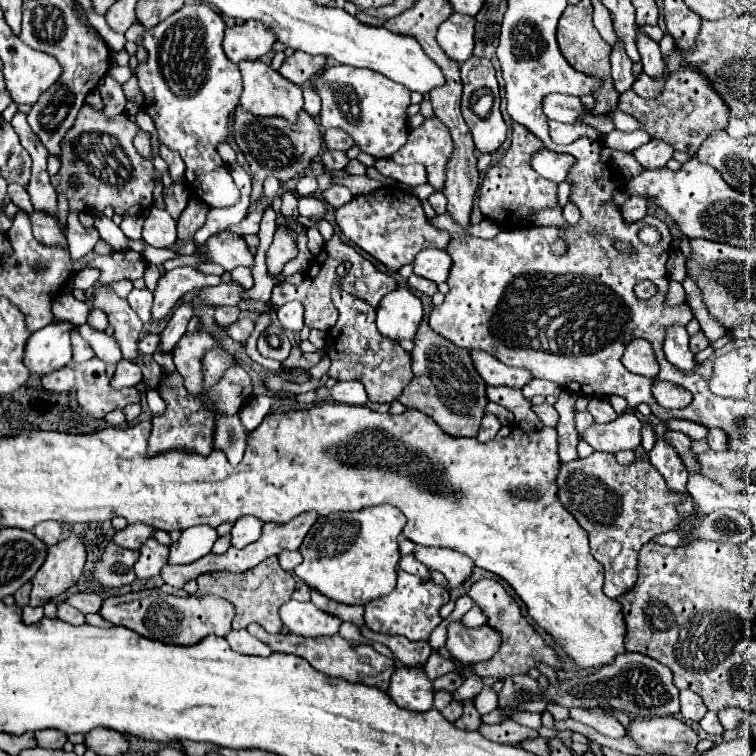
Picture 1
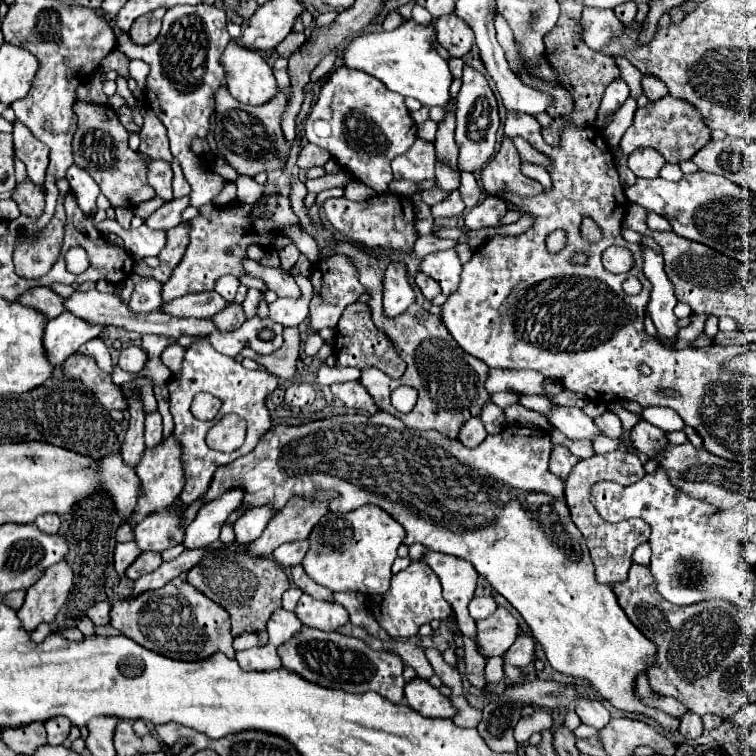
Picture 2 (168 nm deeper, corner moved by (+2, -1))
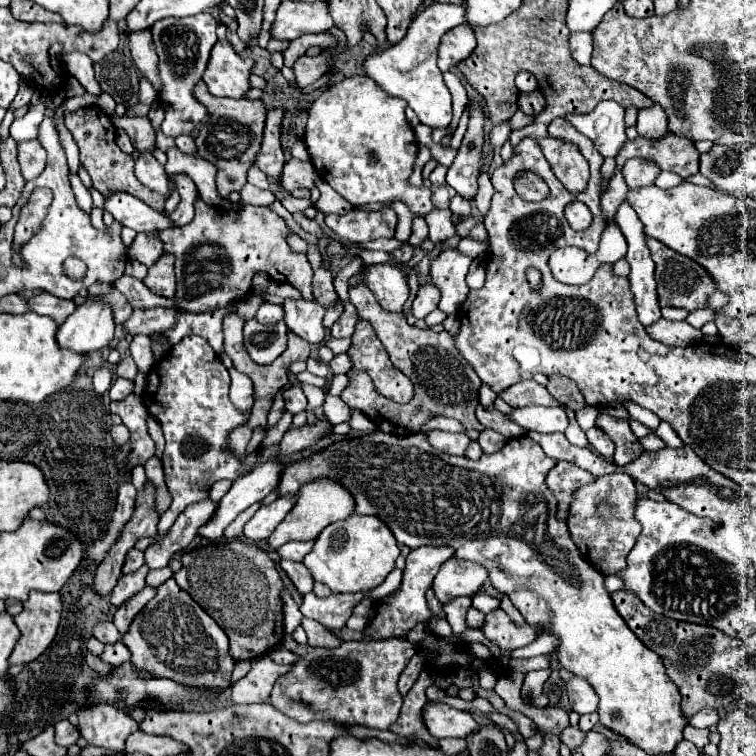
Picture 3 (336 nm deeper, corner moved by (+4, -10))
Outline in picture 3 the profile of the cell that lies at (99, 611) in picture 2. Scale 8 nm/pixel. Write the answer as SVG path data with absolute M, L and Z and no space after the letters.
M102 621L94 627L94 637L98 641L102 641L104 645L112 645L112 643L118 643L122 639L122 635L118 633L118 629L110 623L110 621Z

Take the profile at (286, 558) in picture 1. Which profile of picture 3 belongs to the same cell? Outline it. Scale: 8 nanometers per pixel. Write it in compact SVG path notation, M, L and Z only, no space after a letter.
M288 541L278 549L278 555L282 559L290 559L290 561L302 561L306 553L312 551L314 541Z

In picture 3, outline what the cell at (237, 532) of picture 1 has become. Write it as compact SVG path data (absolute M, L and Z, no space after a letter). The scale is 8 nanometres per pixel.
M280 495L274 503L262 505L244 527L246 539L254 543L268 539L270 533L278 527L278 523L282 523L282 519L290 513L296 501L298 501L298 495Z

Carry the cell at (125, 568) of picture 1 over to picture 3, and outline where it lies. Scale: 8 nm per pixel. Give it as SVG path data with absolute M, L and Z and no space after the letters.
M130 549L126 555L126 563L122 567L122 573L134 573L144 565L144 553L138 549Z

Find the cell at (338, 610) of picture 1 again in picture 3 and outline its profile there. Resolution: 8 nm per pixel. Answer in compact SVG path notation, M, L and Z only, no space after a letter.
M282 559L280 561L280 567L286 571L286 575L290 577L290 581L296 585L296 589L306 595L312 591L312 575L310 571L304 567L304 563L294 563L294 561L288 561L288 559Z

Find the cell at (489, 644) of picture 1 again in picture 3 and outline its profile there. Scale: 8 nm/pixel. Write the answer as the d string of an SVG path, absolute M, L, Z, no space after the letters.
M494 609L492 613L486 615L486 625L482 627L482 631L500 649L512 651L532 643L542 631L542 627L532 627L528 623L516 625L502 609Z

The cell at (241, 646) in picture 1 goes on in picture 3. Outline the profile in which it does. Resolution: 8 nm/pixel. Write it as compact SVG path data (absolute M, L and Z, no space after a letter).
M270 657L256 659L252 663L250 673L232 685L232 701L234 703L266 703L274 686L274 681L280 677L280 671L292 669L292 665L276 665Z

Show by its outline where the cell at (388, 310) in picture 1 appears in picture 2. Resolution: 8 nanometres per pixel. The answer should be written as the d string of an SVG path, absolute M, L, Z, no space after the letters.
M392 262L384 272L384 314L396 318L416 302L416 294L406 278L402 262Z

